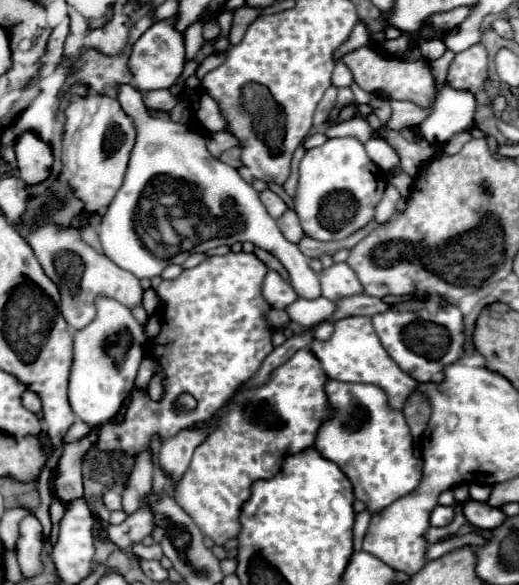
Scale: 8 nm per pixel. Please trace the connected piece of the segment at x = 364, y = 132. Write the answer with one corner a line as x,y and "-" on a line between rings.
355,117
355,119
347,119
347,121
341,121
341,123
333,125
333,127
329,127
325,131
325,135
327,137
355,137
361,143
365,143
371,137
371,127
369,127
369,123
365,119

